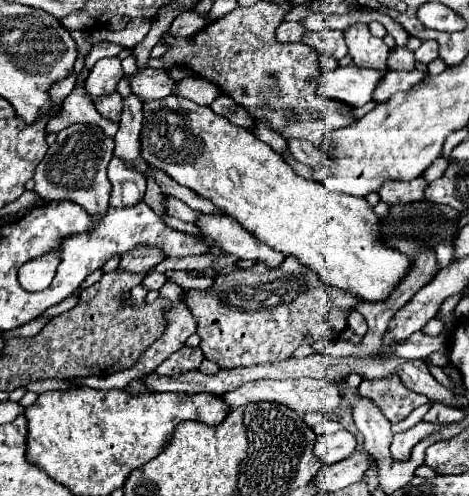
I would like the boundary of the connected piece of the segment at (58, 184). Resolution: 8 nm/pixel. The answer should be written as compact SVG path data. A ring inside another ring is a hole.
M73 125L63 129L57 135L55 145L51 145L43 157L43 161L37 165L33 181L35 181L35 193L43 199L69 199L79 203L91 217L101 217L101 213L105 213L105 209L109 209L107 201L109 201L109 193L111 193L111 185L107 179L107 165L113 157L113 139L103 135L103 131L97 125Z

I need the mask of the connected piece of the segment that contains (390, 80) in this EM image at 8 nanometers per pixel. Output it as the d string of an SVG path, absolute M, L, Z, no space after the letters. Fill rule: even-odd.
M417 69L415 71L385 71L381 83L377 83L377 89L373 91L373 101L383 103L399 91L409 91L423 77L425 77L425 73L421 73Z

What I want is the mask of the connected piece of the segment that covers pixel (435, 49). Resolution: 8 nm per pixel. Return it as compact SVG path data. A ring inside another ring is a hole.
M425 41L417 51L415 51L415 61L419 63L431 63L439 55L439 45L437 41Z

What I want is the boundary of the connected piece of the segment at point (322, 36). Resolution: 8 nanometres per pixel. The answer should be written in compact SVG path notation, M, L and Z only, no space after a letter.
M315 31L315 33L305 33L301 43L313 47L317 53L333 55L335 59L341 59L347 55L347 45L345 45L345 35L343 31Z

